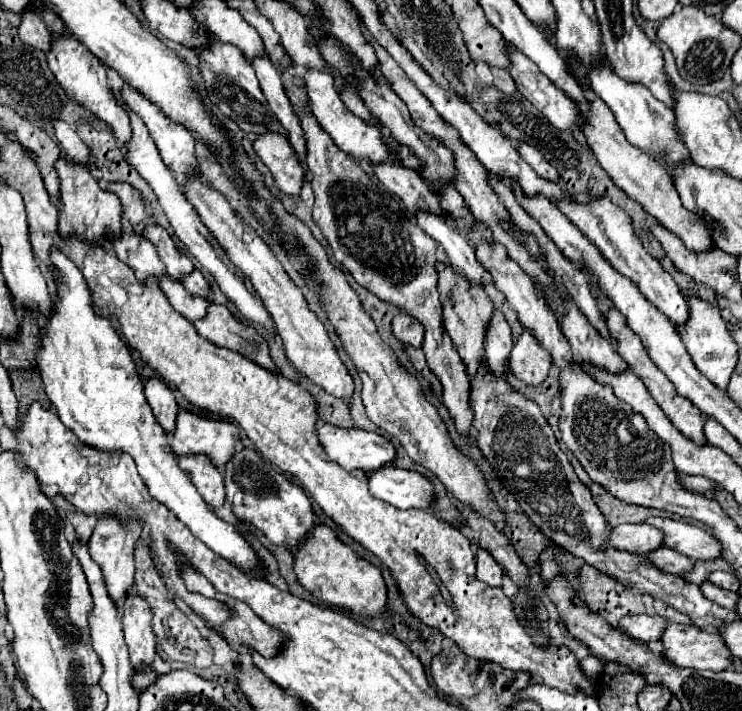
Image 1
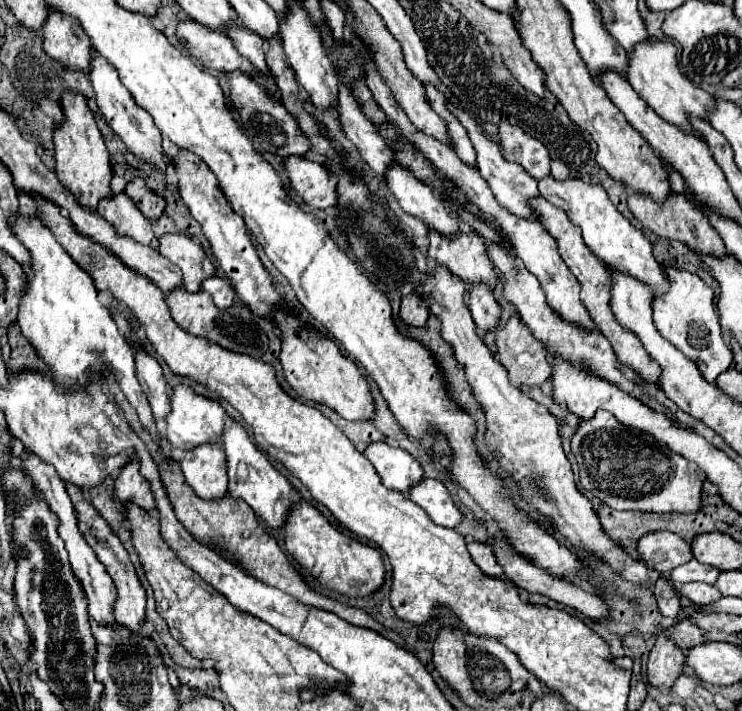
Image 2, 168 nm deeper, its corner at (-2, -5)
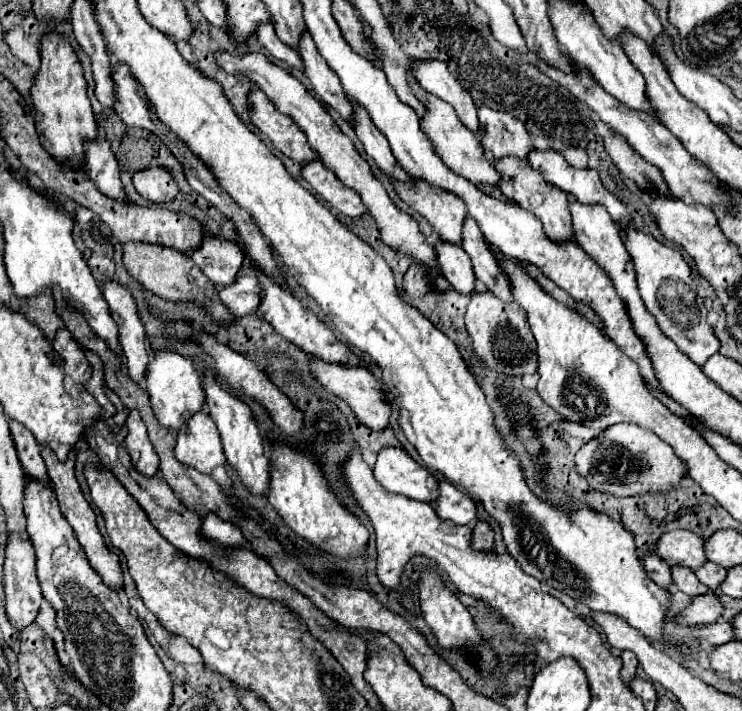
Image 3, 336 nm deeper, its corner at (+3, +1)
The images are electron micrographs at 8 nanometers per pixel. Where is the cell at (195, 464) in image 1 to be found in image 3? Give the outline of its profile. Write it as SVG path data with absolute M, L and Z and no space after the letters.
M204 412L192 416L192 420L180 428L174 452L182 464L204 474L226 464L216 424Z

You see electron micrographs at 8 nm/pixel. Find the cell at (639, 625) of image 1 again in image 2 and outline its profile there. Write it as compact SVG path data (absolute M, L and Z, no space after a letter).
M689 620L681 622L681 626L673 626L673 630L669 630L669 636L673 638L673 642L683 646L685 650L689 650L693 646L699 646L703 642L709 642L705 632L697 624L693 624Z

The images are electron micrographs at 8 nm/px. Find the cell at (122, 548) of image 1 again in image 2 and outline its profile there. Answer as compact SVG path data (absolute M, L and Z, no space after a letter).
M133 458L129 464L125 464L119 478L115 480L115 498L121 500L121 502L133 502L133 504L141 506L143 510L153 510L155 508L151 486L139 474L137 458Z

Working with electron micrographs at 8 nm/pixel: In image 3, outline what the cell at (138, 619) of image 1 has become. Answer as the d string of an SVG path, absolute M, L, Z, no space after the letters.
M44 448L42 454L44 454L44 462L46 462L46 468L48 468L50 480L54 482L54 492L56 492L56 496L58 496L60 510L62 510L64 518L68 520L68 524L72 526L78 542L82 544L82 548L84 548L84 552L86 552L86 556L88 556L88 560L90 560L90 566L98 572L98 576L102 578L102 582L104 582L110 590L114 590L114 592L122 590L124 580L122 580L120 560L118 560L118 556L106 546L102 534L100 534L100 530L98 530L96 514L94 514L92 506L86 502L86 498L84 498L84 494L82 494L82 490L80 490L80 484L78 484L78 480L76 480L72 458L68 458L68 462L60 462L60 460L56 458L56 454L52 454L48 448Z

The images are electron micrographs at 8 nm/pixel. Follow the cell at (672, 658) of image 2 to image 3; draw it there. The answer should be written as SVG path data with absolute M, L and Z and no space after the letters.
M708 592L692 598L692 602L676 614L676 624L700 624L706 616L706 622L716 622L724 614L724 604L720 602L718 592Z

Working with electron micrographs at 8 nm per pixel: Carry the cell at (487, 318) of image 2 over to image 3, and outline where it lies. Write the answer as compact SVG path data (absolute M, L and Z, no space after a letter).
M444 242L436 244L436 252L440 268L444 270L444 278L450 282L450 286L458 294L470 296L474 292L476 276L472 272L472 262L468 260L468 254L460 246Z

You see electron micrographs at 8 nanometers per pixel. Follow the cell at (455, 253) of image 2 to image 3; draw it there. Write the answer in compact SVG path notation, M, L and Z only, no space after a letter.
M414 180L414 186L396 184L394 188L414 212L428 220L438 240L460 244L460 232L466 220L466 206L458 196L452 196L450 192L444 192L440 188L432 188L420 180Z

